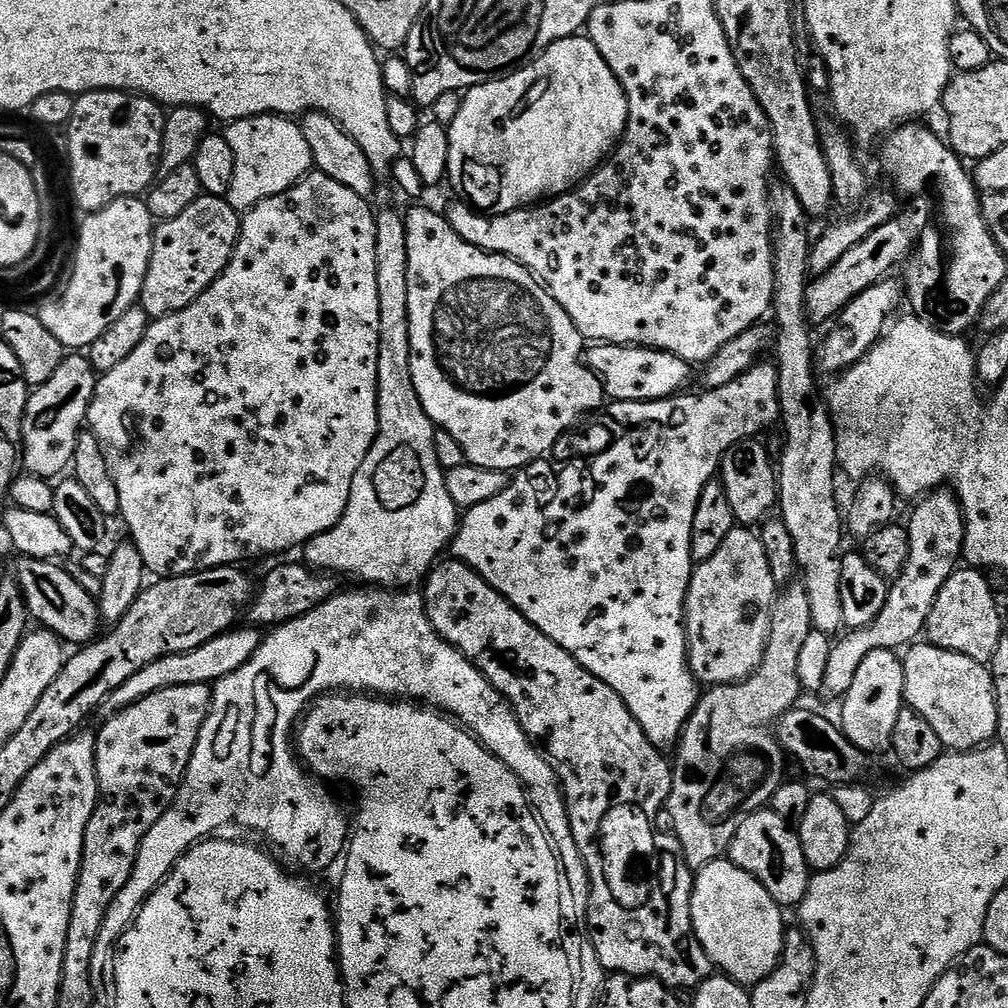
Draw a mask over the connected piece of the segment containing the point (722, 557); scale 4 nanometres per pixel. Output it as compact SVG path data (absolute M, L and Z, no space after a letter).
M744 526L726 534L726 542L718 546L711 558L699 561L692 569L692 581L684 603L684 622L688 630L688 664L697 681L704 686L739 684L755 672L764 657L764 647L772 632L772 606L776 602L778 585L770 574L766 550L759 535Z

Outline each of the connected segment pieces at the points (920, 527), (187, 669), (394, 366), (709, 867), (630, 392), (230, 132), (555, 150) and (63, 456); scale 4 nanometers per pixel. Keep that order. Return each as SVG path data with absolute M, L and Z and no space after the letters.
M941 486L925 495L917 504L920 505L906 521L910 538L908 561L889 587L882 614L878 614L878 618L874 618L874 622L865 628L845 631L839 637L841 640L837 639L832 645L826 675L822 678L820 687L820 692L832 700L839 701L848 693L854 677L858 675L858 666L862 666L866 654L879 648L904 650L923 637L920 635L927 624L929 627L932 607L942 586L946 586L957 568L961 567L964 555L964 509L960 499L947 487Z
M233 627L220 636L210 638L210 642L206 642L194 650L163 656L158 658L158 662L150 662L150 666L142 666L142 670L138 670L138 674L126 678L126 682L122 682L122 686L115 688L101 702L98 709L99 715L102 714L101 717L104 718L117 716L118 713L126 710L134 702L138 702L158 690L166 690L170 686L194 686L195 684L212 686L215 685L216 681L234 674L234 670L238 670L242 666L246 666L246 662L250 662L250 658L258 650L262 639L262 632L259 627L240 627Z
M392 208L375 213L376 217L376 273L378 274L378 386L376 405L378 422L376 437L363 453L358 474L350 486L350 502L335 526L318 534L303 545L303 559L313 569L328 574L341 572L356 580L369 580L372 586L416 586L427 577L437 563L440 551L451 545L458 527L458 509L444 481L446 472L440 467L436 453L437 427L426 414L414 390L410 374L410 290L408 289L408 231L404 216Z
M727 858L713 860L695 873L692 882L692 932L706 950L713 965L737 984L758 985L780 965L780 959L784 957L786 935L783 915L785 913L774 902L766 886L762 886L762 882L755 880L749 872Z
M596 342L587 349L586 363L588 369L600 379L605 397L612 402L666 400L687 389L684 387L688 384L689 361L678 358L678 354L670 354L657 348Z
M275 114L250 116L247 120L231 121L225 128L228 129L223 129L222 134L226 142L230 142L230 150L234 150L234 182L230 182L226 199L235 212L243 214L258 202L290 190L313 171L310 146L306 146L306 138L302 134L299 123L291 119Z
M587 35L570 36L554 42L531 62L519 67L511 76L475 85L463 93L458 114L454 118L454 122L447 125L448 137L450 138L450 162L448 163L446 180L449 185L452 183L453 190L457 192L455 195L461 201L471 205L475 211L481 214L501 216L525 206L535 205L545 198L562 196L565 192L571 192L604 163L609 153L620 143L627 126L628 95L624 93L624 87L618 82L618 78L602 58L602 54L598 54L598 46L594 46L594 42L588 39Z
M65 355L62 366L54 370L50 382L31 389L26 402L26 414L24 415L24 434L22 437L22 468L29 476L40 476L42 479L51 481L52 476L60 478L69 471L76 443L88 418L88 405L92 402L92 396L96 392L98 373L92 368L87 355Z

